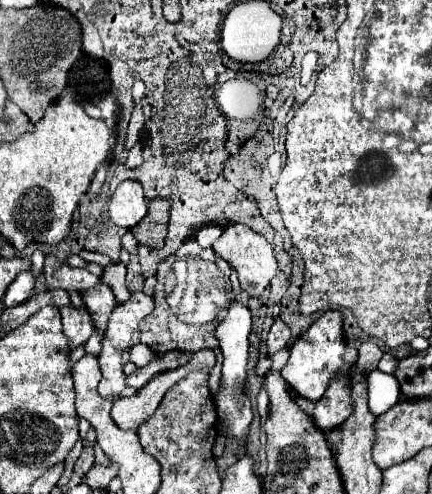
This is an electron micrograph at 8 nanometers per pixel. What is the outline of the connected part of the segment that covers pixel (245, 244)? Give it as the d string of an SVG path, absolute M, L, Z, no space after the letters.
M238 223L228 225L224 229L224 233L218 237L218 241L214 243L214 251L216 251L218 257L226 259L238 271L242 291L246 291L252 297L262 295L262 291L270 285L272 277L276 275L278 265L276 265L274 253L272 253L272 245L260 233L246 229L246 225L238 225Z

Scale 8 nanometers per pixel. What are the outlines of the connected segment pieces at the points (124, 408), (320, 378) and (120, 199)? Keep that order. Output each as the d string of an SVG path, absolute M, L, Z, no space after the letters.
M182 367L158 373L150 383L146 383L136 395L120 397L114 401L112 419L122 429L138 429L142 421L146 421L162 401L164 393L182 379Z
M326 311L290 347L290 359L282 367L280 373L296 395L300 395L308 401L318 401L324 395L324 391L328 389L332 377L350 373L352 365L348 361L344 361L344 351L346 351L346 341L342 335L342 313Z
M124 181L114 191L108 203L108 217L112 223L120 227L134 227L146 215L146 197L142 193L142 185L138 181Z

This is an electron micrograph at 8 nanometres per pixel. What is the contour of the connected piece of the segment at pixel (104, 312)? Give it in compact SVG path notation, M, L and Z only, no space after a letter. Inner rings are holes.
M98 283L96 287L84 291L82 299L84 299L84 305L86 305L92 321L98 327L98 333L102 335L106 329L106 321L108 321L112 309L116 307L116 299L114 299L112 289L106 283Z

